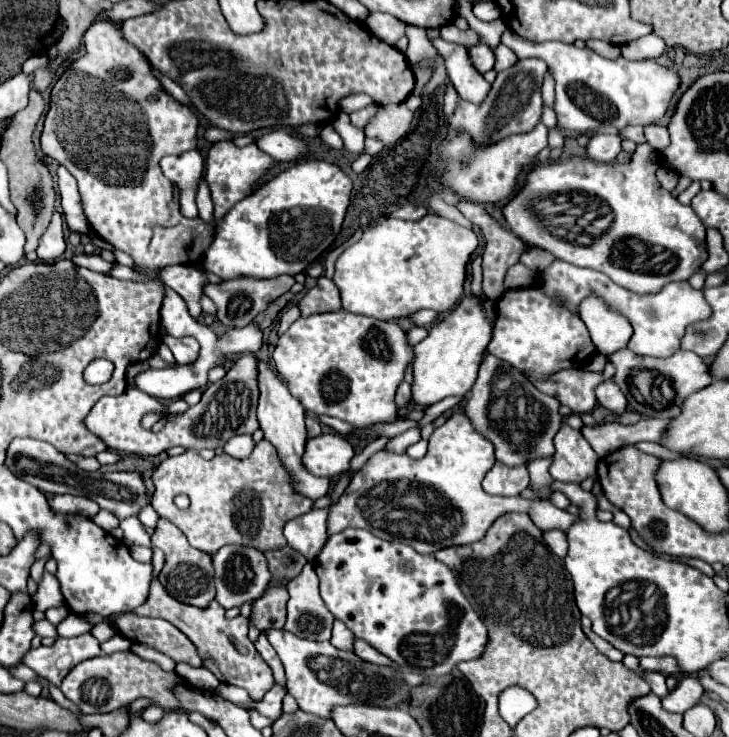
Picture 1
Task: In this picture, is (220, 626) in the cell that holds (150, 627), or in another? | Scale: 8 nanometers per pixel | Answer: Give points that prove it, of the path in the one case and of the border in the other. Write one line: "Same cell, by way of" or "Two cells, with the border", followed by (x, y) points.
Two cells, with the border (132, 613), (142, 617), (162, 618), (176, 626), (195, 644), (196, 651), (199, 651), (199, 656), (203, 659), (202, 665)

